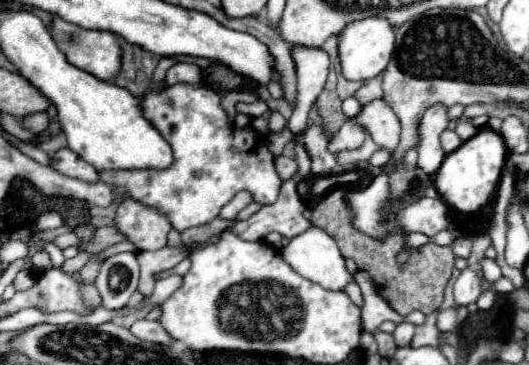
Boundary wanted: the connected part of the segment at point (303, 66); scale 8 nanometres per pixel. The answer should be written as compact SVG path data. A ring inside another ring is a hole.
M301 44L291 46L291 56L297 72L297 102L291 118L287 120L287 128L295 138L299 138L307 128L311 106L325 86L329 74L329 56L321 48L303 48Z

